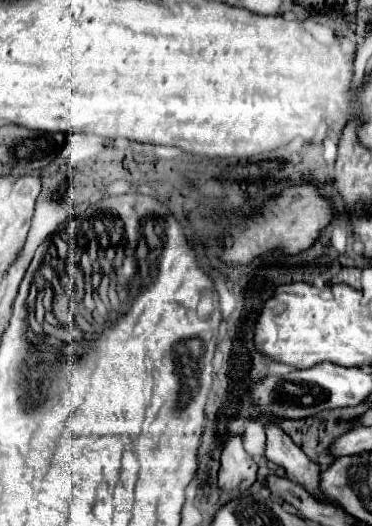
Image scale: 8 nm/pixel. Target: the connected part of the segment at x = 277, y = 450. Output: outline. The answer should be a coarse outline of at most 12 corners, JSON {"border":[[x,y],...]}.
{"border":[[266,425],[266,455],[312,495],[320,467],[278,425]]}

